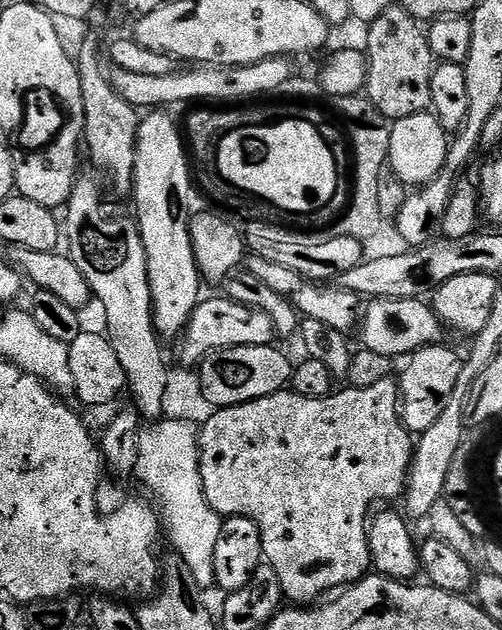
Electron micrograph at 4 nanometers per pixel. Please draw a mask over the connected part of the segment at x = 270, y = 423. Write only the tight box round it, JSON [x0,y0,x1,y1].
[199,377,414,602]

